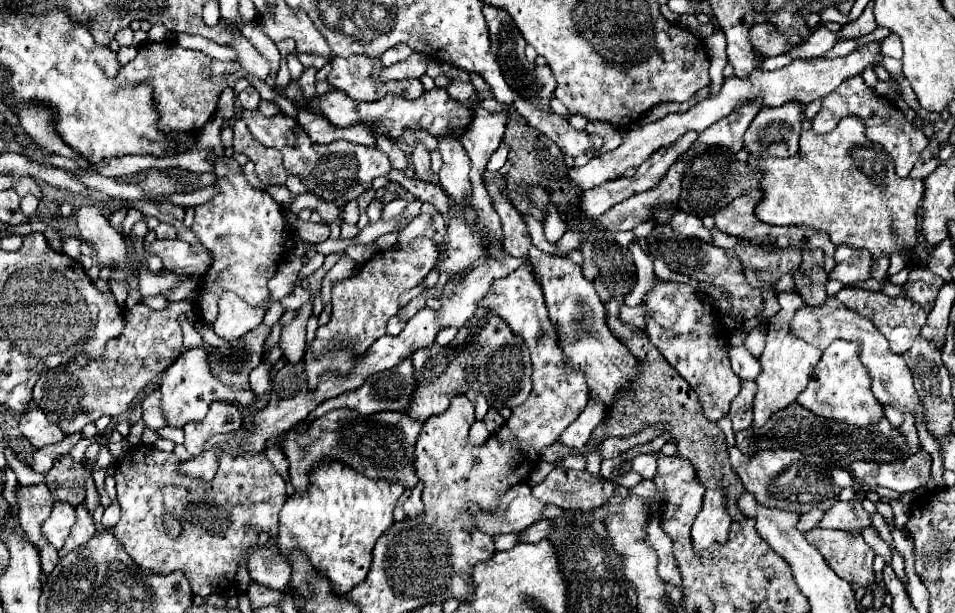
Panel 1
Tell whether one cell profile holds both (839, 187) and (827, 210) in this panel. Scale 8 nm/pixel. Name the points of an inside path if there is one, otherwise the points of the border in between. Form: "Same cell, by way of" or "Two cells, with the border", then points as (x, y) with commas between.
Same cell, by way of (832, 197)

